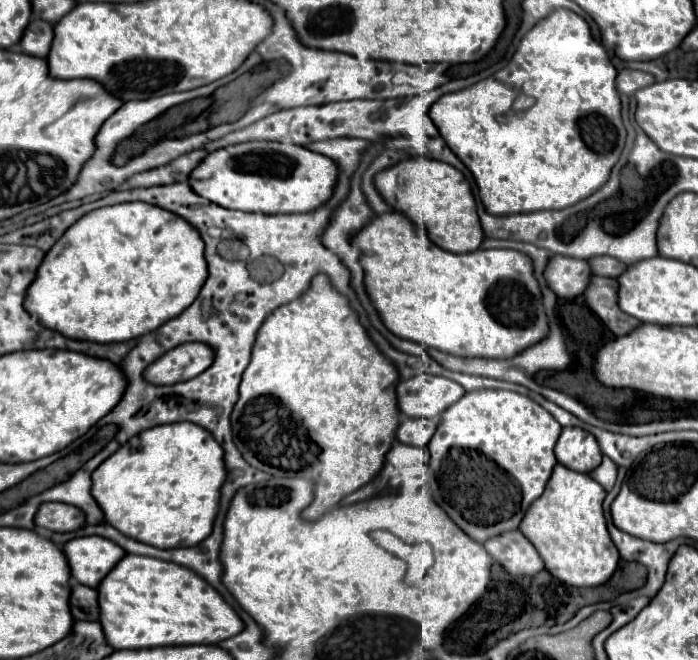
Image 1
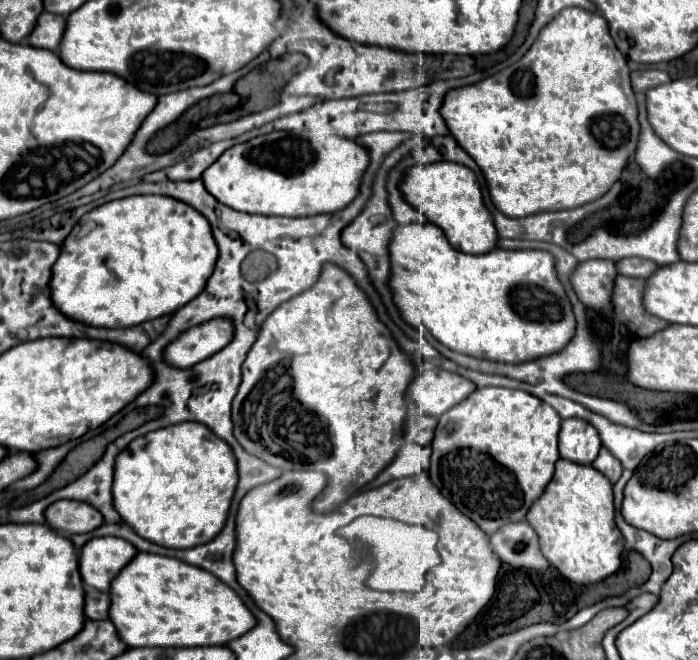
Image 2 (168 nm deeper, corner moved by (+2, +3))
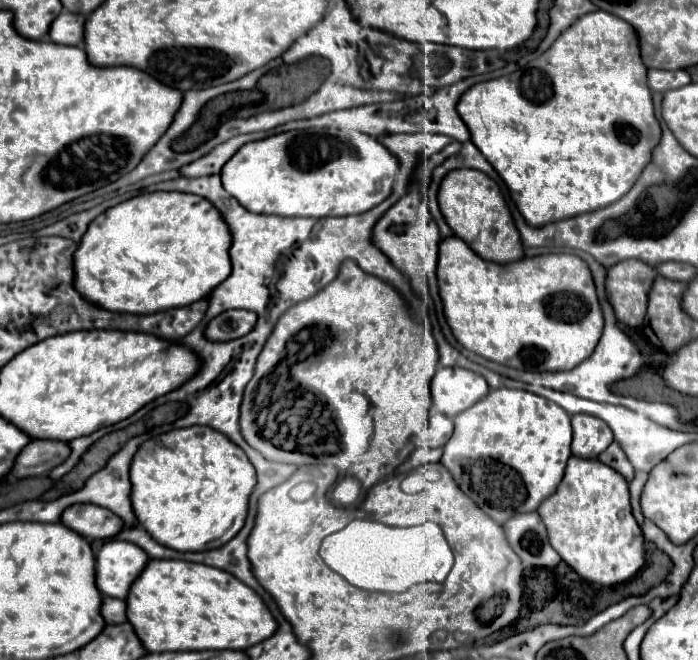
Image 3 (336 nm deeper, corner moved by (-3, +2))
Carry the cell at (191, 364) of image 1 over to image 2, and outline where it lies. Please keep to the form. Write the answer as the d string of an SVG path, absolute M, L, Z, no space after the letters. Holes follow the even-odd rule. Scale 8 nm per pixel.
M212 320L182 332L166 346L166 364L186 370L210 358L232 340L232 324L228 320Z

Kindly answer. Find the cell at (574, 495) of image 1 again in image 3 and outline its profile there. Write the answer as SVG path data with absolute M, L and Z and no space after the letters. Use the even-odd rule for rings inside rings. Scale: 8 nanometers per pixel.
M573 455L557 489L557 493L541 503L539 515L561 559L591 583L617 585L631 579L645 565L645 539L631 511L625 477L597 459Z

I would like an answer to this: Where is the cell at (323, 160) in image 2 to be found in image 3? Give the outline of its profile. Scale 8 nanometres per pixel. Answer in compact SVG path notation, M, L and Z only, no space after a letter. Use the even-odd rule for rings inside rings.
M305 129L271 135L261 141L243 145L223 167L221 181L245 209L265 215L281 217L343 217L353 213L365 213L379 205L393 191L395 177L399 173L397 157L381 145L375 137L361 131L329 131L329 129Z

